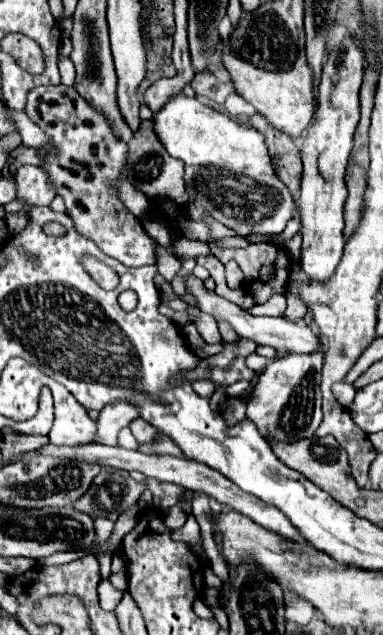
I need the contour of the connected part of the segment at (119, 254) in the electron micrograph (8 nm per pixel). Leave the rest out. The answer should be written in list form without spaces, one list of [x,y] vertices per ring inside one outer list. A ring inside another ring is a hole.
[[[38,86],[34,90],[30,90],[28,94],[28,104],[24,110],[42,130],[46,130],[46,134],[54,140],[54,146],[60,150],[58,154],[46,154],[42,152],[44,158],[44,170],[50,176],[50,182],[54,184],[58,196],[64,198],[68,214],[72,216],[74,224],[78,226],[78,232],[82,232],[84,236],[90,236],[98,248],[102,248],[102,252],[106,252],[108,256],[120,260],[126,266],[146,266],[146,264],[156,264],[156,254],[154,254],[154,244],[156,240],[152,240],[146,230],[142,228],[142,224],[138,222],[136,216],[130,216],[130,212],[126,212],[126,208],[122,208],[118,196],[114,196],[114,184],[122,178],[122,168],[126,164],[126,144],[122,144],[110,128],[110,122],[96,112],[94,108],[90,108],[90,104],[86,104],[70,86]]]

